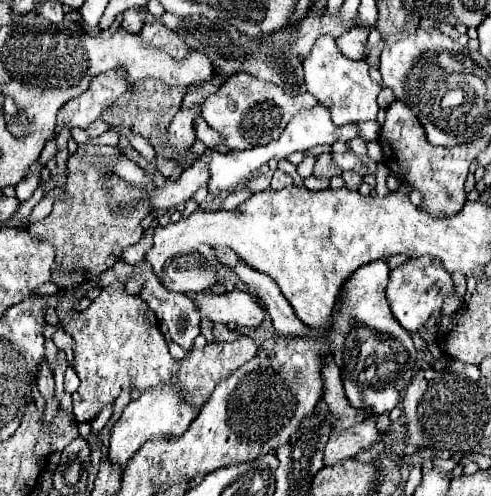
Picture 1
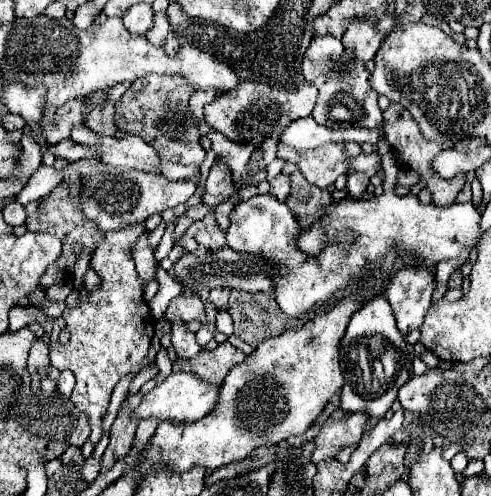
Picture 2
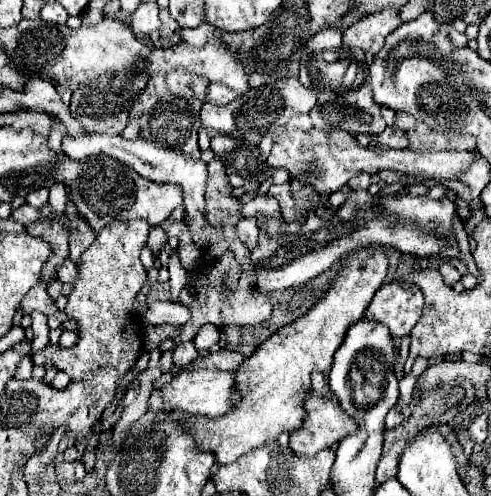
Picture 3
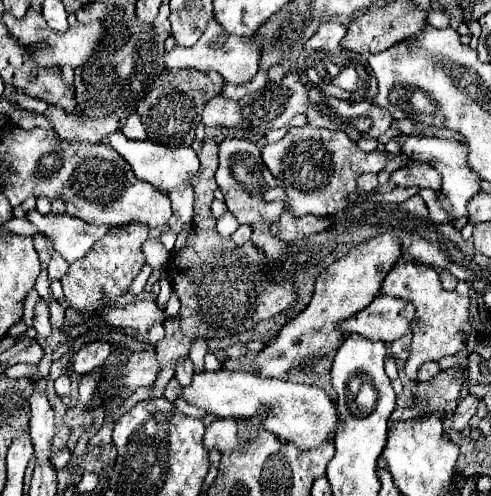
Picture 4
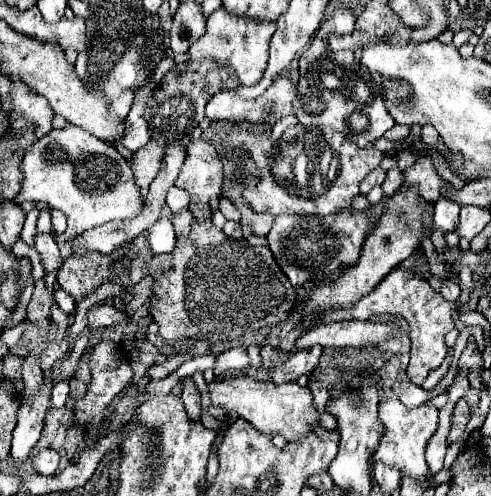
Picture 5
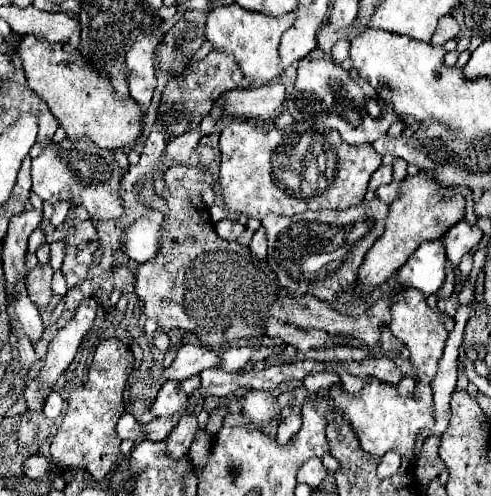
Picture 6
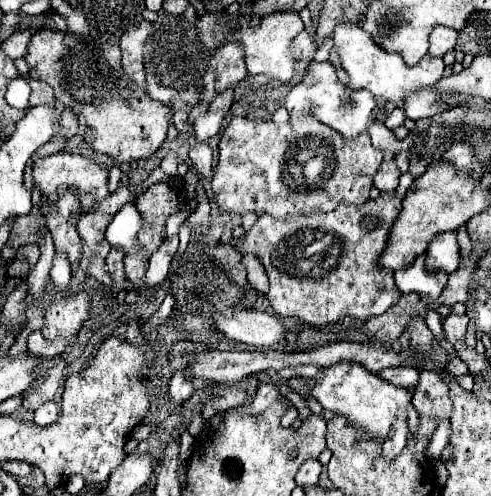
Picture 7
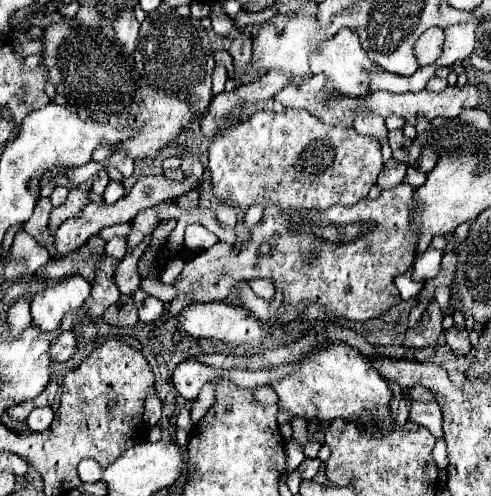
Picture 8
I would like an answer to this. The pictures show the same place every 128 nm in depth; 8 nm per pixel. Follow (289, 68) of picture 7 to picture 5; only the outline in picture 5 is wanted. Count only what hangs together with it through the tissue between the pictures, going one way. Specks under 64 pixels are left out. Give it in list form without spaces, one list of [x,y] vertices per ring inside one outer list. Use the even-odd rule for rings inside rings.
[[[218,8],[216,12],[210,14],[204,36],[190,46],[188,54],[190,60],[204,60],[204,58],[222,60],[226,66],[230,66],[236,72],[242,86],[254,86],[266,72],[268,44],[274,32],[276,32],[276,22],[252,20],[252,18],[230,14],[226,8]]]

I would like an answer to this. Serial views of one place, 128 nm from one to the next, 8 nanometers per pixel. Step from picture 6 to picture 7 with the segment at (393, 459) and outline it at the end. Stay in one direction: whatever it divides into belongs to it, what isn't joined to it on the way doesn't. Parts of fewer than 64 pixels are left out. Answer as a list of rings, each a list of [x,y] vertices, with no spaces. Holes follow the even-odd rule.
[[[396,420],[392,426],[392,432],[388,432],[384,440],[384,456],[394,458],[400,454],[400,450],[406,446],[406,434],[408,434],[408,422],[406,420]]]

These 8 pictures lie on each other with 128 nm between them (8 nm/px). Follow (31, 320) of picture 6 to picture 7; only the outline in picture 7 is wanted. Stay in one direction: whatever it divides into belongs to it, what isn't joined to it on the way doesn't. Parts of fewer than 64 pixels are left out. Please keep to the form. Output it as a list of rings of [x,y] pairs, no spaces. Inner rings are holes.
[[[40,332],[30,334],[30,338],[28,338],[28,352],[44,358],[44,348],[46,348],[46,338]]]

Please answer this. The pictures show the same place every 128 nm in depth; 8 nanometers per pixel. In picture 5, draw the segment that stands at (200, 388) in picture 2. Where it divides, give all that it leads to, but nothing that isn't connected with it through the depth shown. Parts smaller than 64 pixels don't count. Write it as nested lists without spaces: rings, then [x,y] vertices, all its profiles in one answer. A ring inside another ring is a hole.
[[[242,376],[230,380],[214,380],[208,384],[208,390],[214,406],[224,408],[224,412],[234,412],[236,416],[248,420],[252,426],[256,426],[260,432],[268,436],[280,434],[288,442],[300,440],[304,434],[310,432],[310,426],[318,422],[318,412],[312,404],[310,390],[298,386],[296,382],[272,384]]]

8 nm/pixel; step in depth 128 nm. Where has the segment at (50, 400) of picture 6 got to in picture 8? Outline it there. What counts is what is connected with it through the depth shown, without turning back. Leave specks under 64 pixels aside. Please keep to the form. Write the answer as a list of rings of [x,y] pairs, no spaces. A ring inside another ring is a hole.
[[[36,408],[30,416],[28,416],[28,428],[32,430],[32,432],[44,432],[50,424],[52,424],[52,420],[54,420],[54,412],[52,412],[52,408]]]

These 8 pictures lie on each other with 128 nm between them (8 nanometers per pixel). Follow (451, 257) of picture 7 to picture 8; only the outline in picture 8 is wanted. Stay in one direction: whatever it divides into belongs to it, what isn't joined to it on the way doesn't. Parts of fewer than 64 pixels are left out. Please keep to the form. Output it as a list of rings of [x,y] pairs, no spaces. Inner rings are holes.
[[[436,236],[424,254],[416,254],[412,264],[412,280],[426,282],[438,274],[444,256],[444,246],[446,246],[444,236]]]

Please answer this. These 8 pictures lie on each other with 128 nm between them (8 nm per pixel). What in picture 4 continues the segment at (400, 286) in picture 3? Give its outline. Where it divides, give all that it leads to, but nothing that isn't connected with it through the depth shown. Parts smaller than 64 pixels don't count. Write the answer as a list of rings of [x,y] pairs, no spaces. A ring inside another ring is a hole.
[[[378,296],[370,306],[338,324],[342,336],[360,334],[368,340],[390,344],[410,330],[414,306],[400,298]]]

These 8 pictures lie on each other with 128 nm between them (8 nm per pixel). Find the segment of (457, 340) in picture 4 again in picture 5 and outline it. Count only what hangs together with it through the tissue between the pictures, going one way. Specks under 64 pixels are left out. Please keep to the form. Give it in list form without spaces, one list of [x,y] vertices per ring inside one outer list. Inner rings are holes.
[[[396,268],[378,284],[378,288],[372,294],[364,296],[360,302],[352,304],[350,308],[336,308],[336,310],[322,312],[320,316],[316,316],[314,326],[316,324],[346,322],[346,320],[368,320],[370,316],[376,316],[376,314],[390,314],[396,318],[404,318],[410,326],[408,334],[410,334],[410,342],[412,342],[408,376],[414,384],[420,386],[426,380],[426,376],[432,370],[436,370],[442,364],[442,360],[446,358],[444,336],[454,328],[454,318],[452,318],[454,312],[456,312],[456,304],[446,302],[440,296],[440,292],[434,292],[426,278],[422,278],[414,272],[406,272],[402,268]]]

